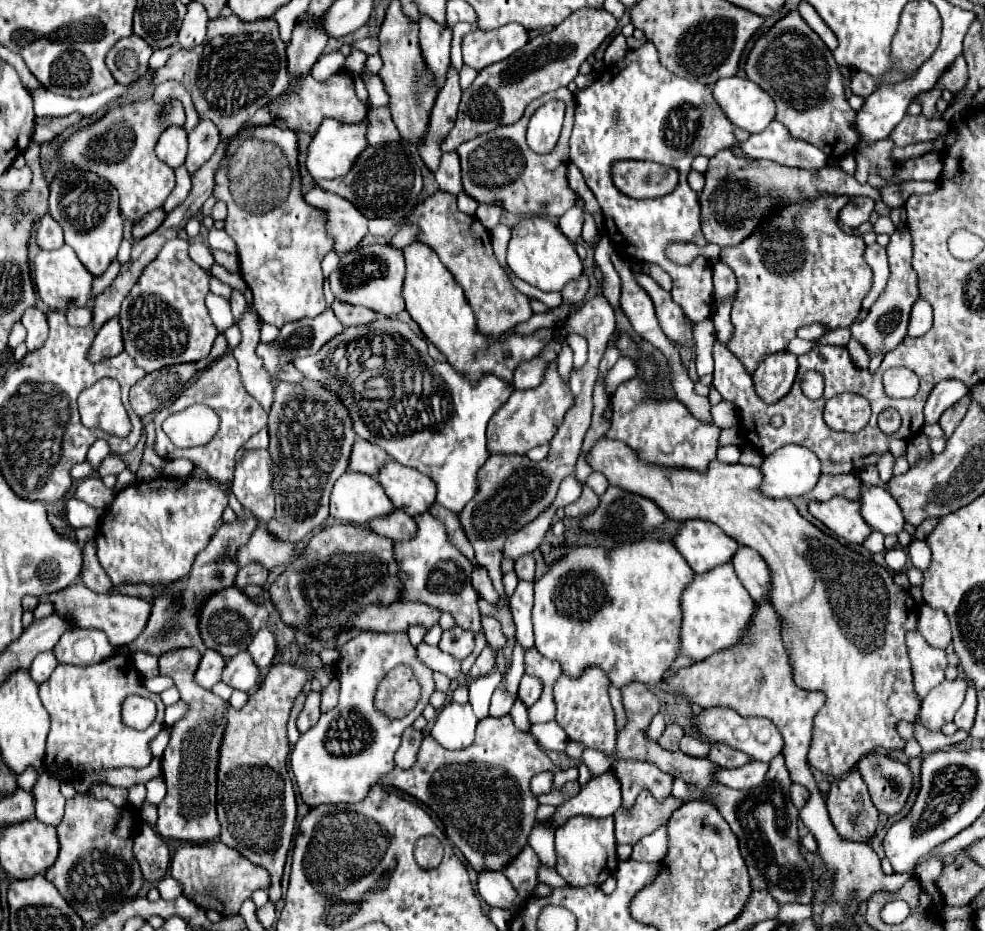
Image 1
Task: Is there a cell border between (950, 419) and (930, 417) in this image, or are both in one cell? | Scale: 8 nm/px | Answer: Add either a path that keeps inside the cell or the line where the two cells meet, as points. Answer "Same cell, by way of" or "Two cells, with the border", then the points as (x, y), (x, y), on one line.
Two cells, with the border (938, 424), (941, 415), (947, 409), (949, 409), (949, 407), (956, 405), (961, 399), (963, 399), (963, 397), (967, 396)

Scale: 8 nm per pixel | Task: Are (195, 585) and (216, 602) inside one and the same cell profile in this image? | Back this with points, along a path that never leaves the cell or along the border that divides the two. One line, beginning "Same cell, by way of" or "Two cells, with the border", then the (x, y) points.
Two cells, with the border (206, 649), (205, 644), (203, 643), (203, 640), (201, 639), (198, 630), (198, 618), (200, 615), (202, 602), (211, 593), (234, 586)

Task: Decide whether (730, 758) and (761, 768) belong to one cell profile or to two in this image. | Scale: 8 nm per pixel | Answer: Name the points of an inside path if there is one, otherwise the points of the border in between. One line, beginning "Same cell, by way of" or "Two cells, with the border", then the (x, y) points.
Two cells, with the border (720, 768), (736, 769), (737, 767), (742, 767), (743, 765), (750, 763), (752, 760)

